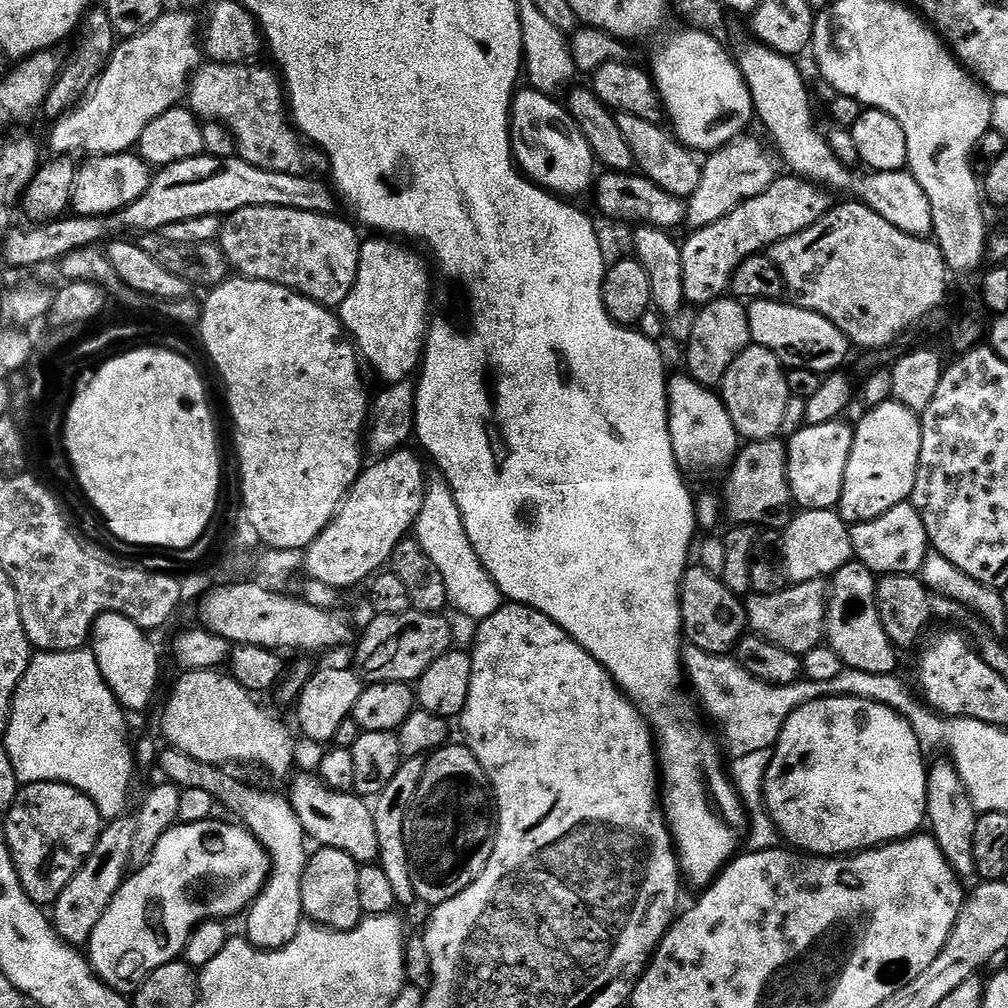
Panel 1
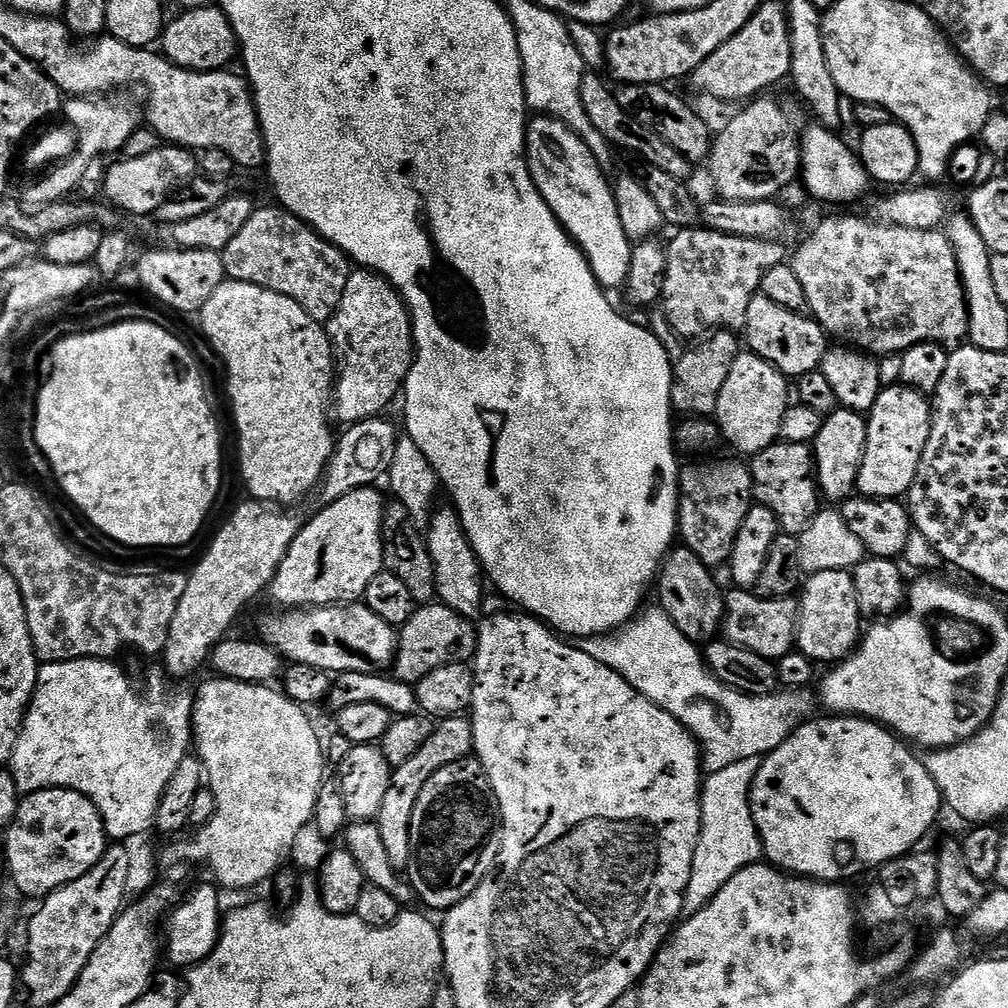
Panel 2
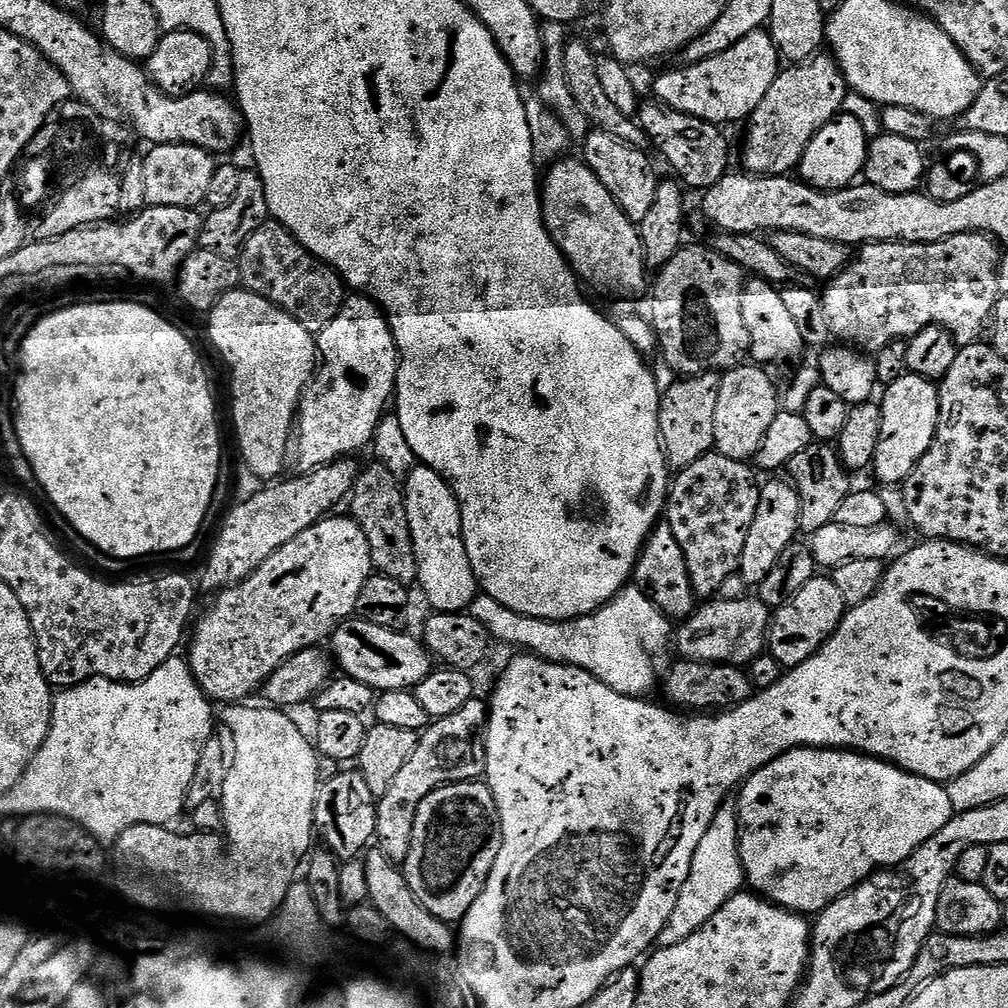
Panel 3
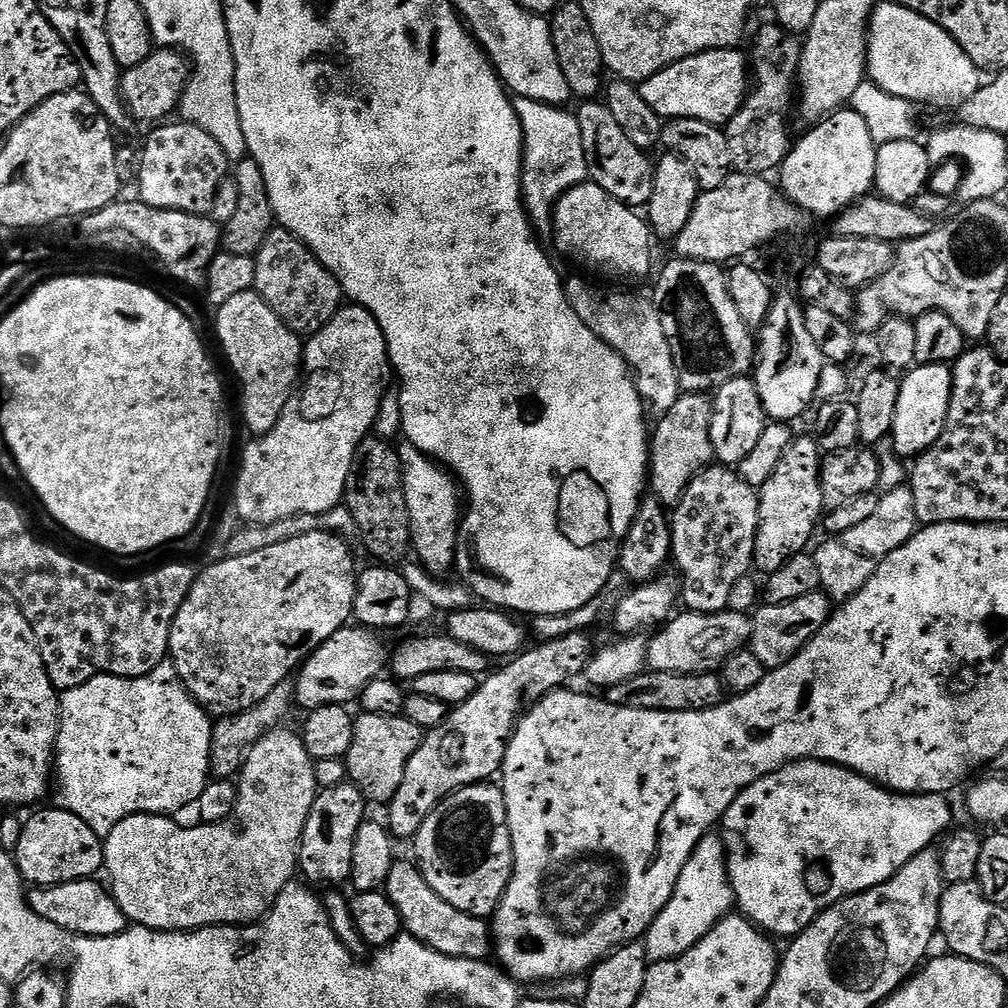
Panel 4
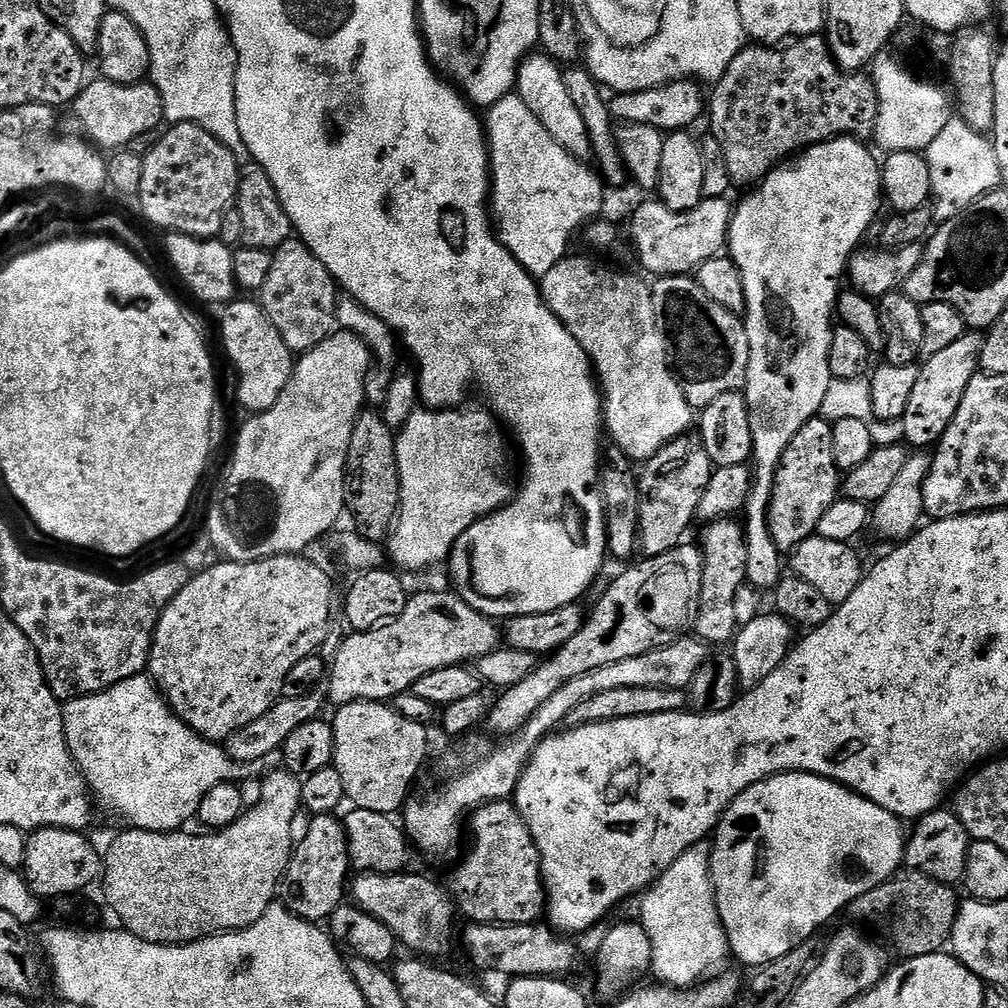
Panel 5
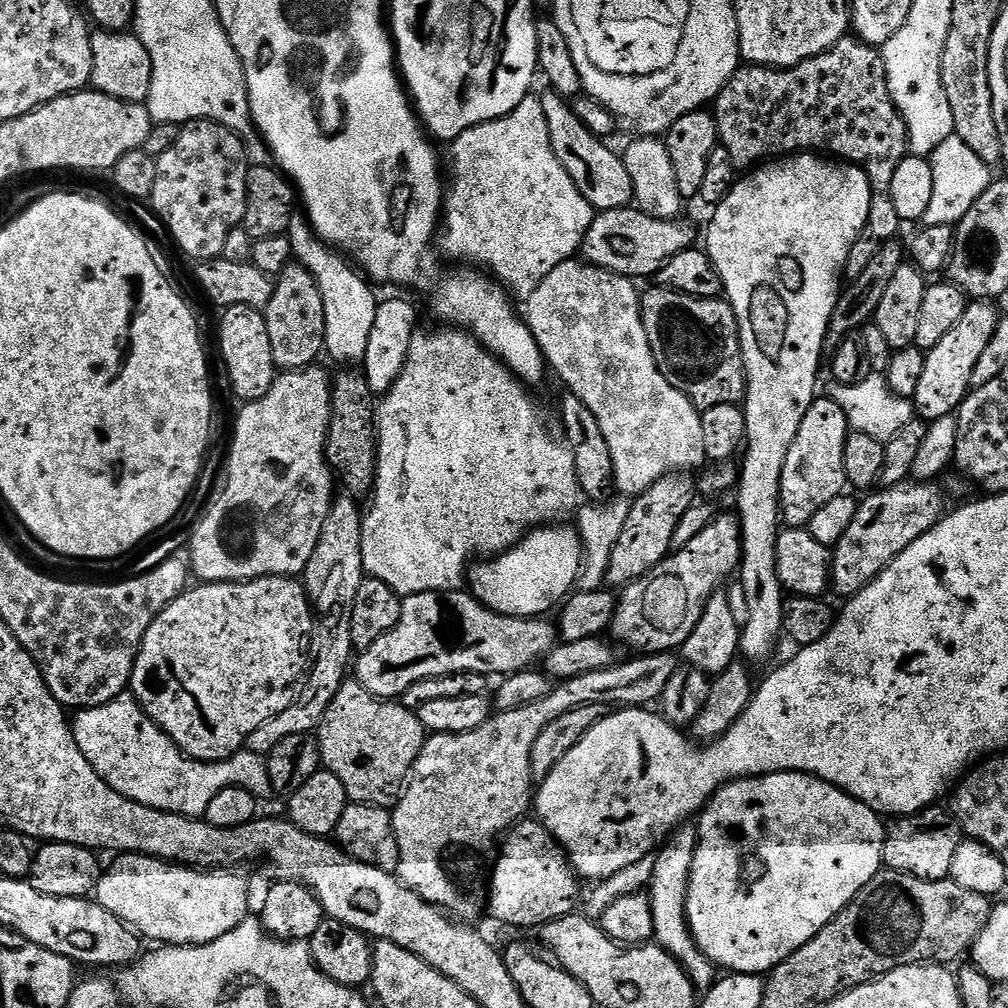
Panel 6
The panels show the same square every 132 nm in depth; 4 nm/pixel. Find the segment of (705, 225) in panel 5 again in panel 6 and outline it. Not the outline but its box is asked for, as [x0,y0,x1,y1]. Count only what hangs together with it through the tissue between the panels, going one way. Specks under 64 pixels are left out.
[582,206,696,278]

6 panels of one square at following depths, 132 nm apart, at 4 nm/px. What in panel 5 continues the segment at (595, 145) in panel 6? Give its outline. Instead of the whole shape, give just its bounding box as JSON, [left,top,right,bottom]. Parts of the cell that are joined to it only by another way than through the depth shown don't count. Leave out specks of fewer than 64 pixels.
[515,54,592,161]

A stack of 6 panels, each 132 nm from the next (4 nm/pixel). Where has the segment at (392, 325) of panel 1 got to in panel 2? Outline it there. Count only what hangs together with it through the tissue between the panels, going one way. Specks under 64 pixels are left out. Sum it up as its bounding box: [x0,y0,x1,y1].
[326,270,414,425]

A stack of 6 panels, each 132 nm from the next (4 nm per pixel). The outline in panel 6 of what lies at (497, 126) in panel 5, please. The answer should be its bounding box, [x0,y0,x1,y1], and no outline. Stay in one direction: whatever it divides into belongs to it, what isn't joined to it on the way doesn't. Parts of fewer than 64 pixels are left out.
[438,94,597,298]

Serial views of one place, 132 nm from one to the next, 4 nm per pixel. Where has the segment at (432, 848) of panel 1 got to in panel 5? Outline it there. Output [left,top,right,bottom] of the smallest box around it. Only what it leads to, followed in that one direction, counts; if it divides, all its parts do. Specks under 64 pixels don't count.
[450,800,546,924]

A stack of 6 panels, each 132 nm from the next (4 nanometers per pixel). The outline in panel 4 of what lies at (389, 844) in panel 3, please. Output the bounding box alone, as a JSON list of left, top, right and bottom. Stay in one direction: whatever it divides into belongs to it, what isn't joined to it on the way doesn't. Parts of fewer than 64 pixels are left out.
[386,631,594,841]

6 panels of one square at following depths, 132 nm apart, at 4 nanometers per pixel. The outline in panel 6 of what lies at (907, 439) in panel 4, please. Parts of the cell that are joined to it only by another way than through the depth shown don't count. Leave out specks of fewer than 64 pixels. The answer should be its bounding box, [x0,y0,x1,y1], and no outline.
[912,302,1001,422]

